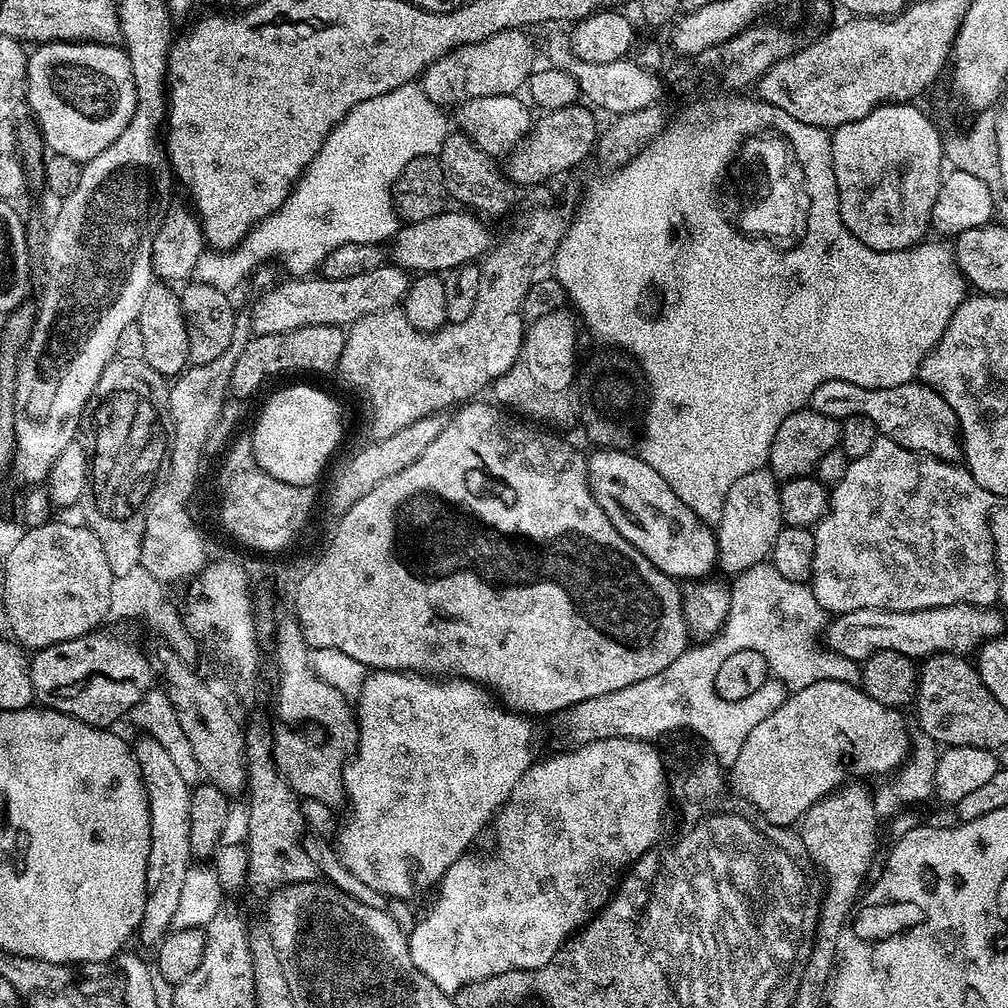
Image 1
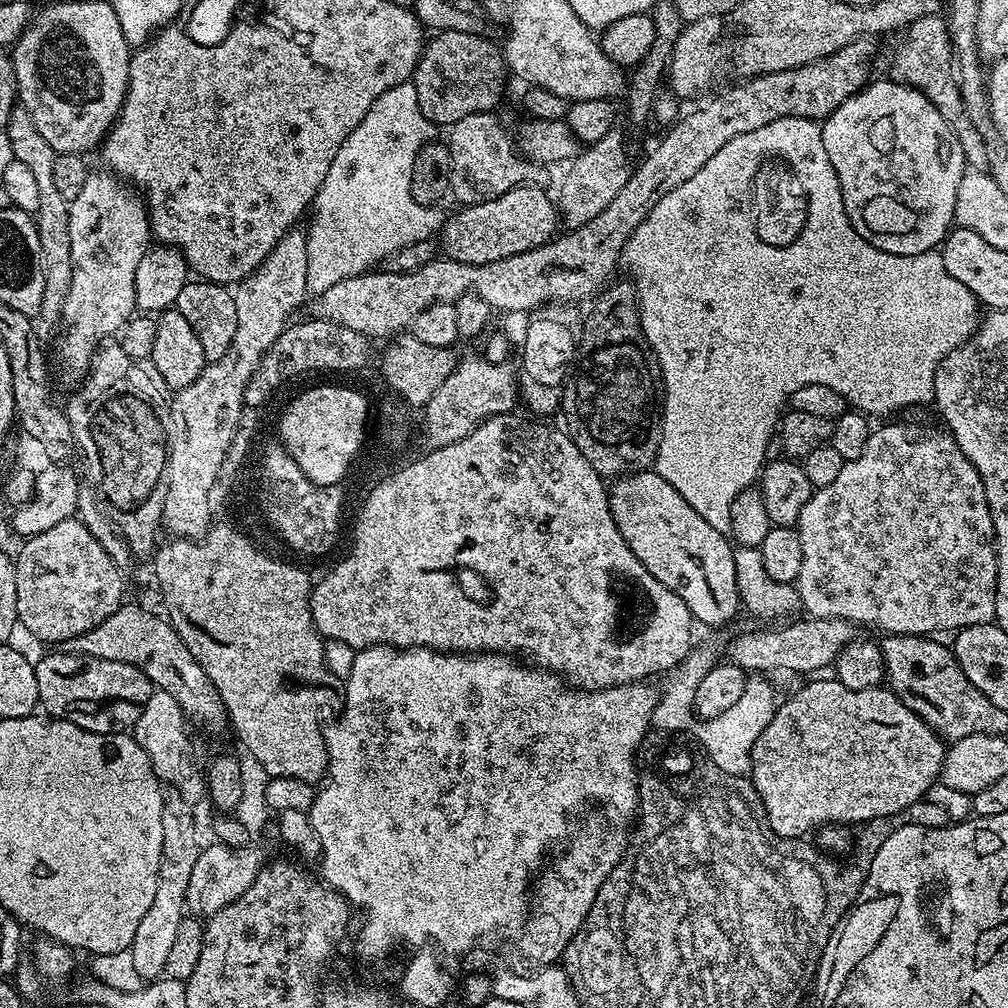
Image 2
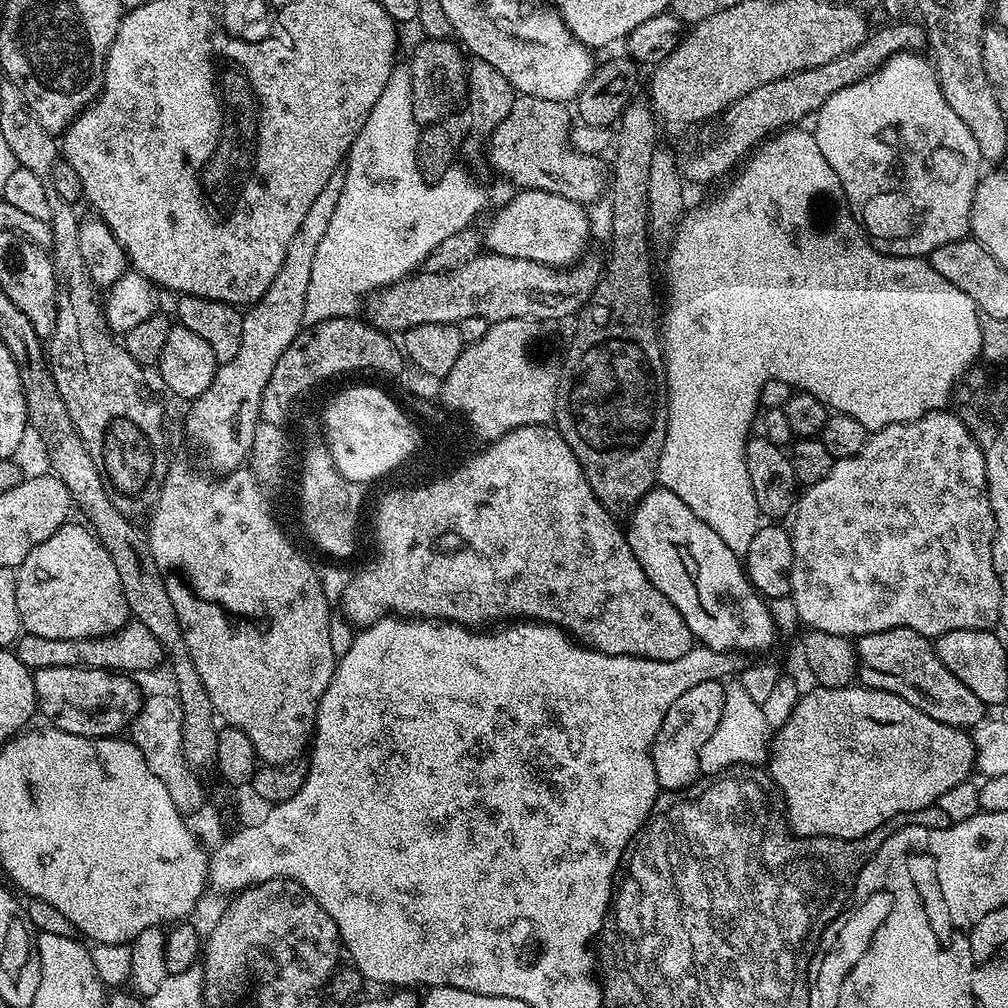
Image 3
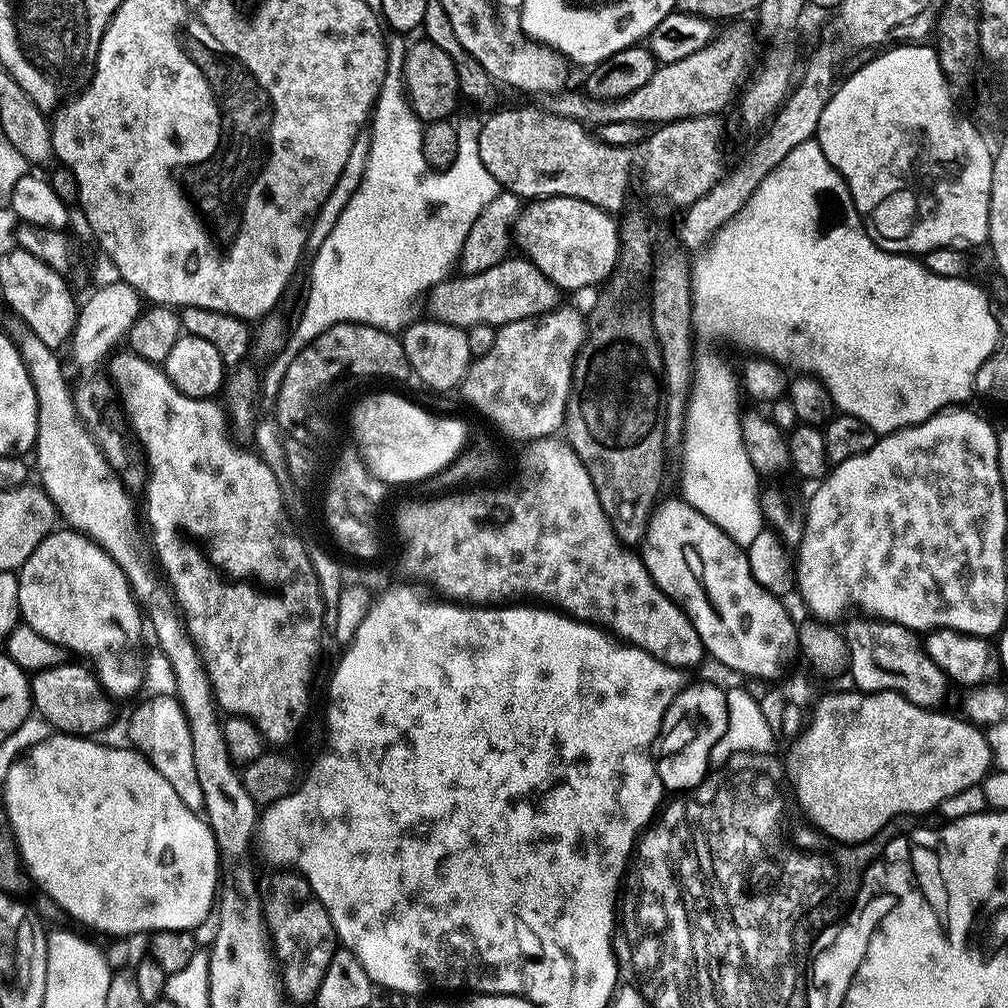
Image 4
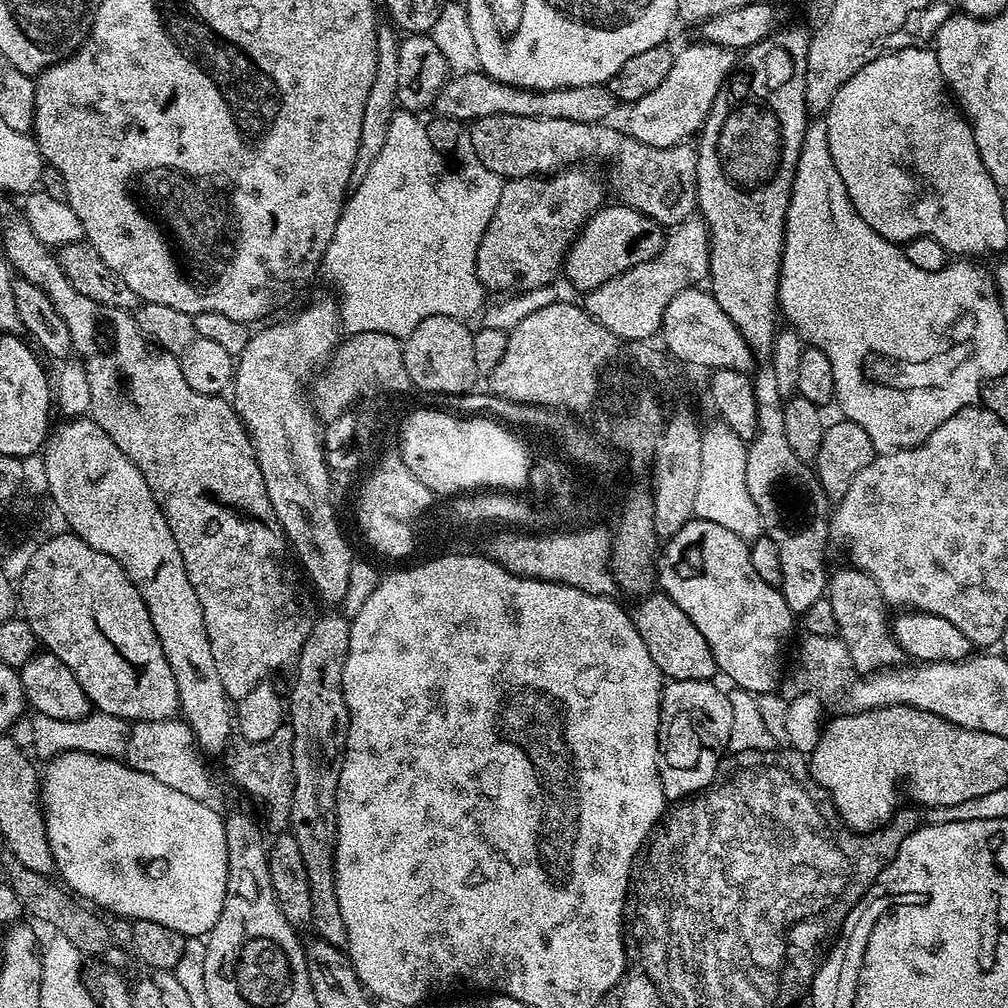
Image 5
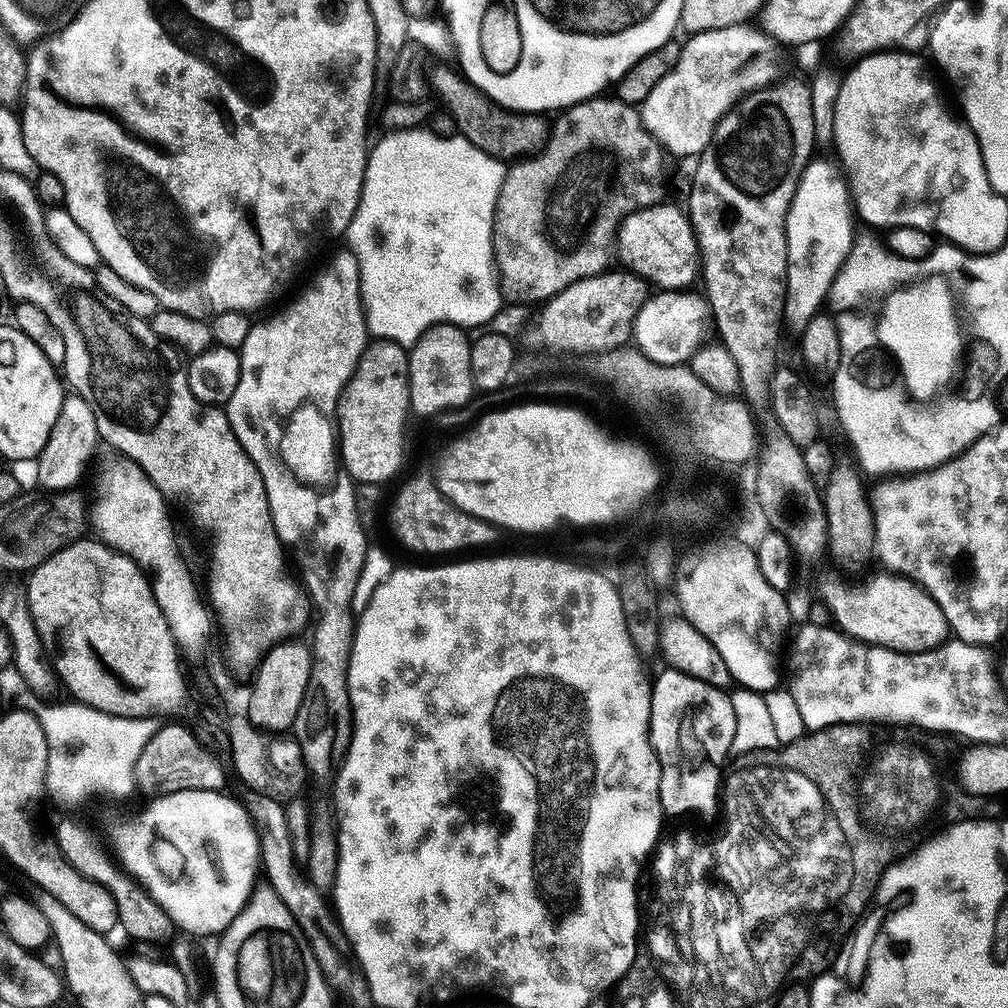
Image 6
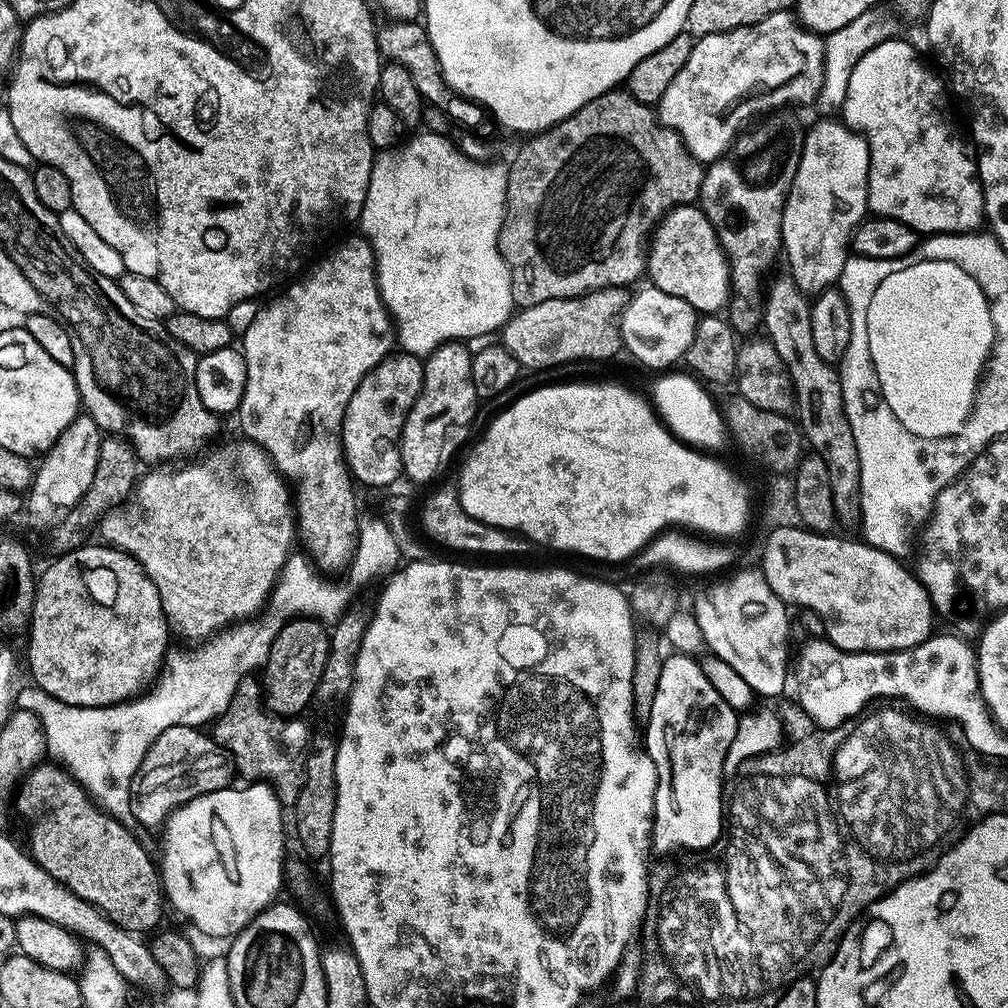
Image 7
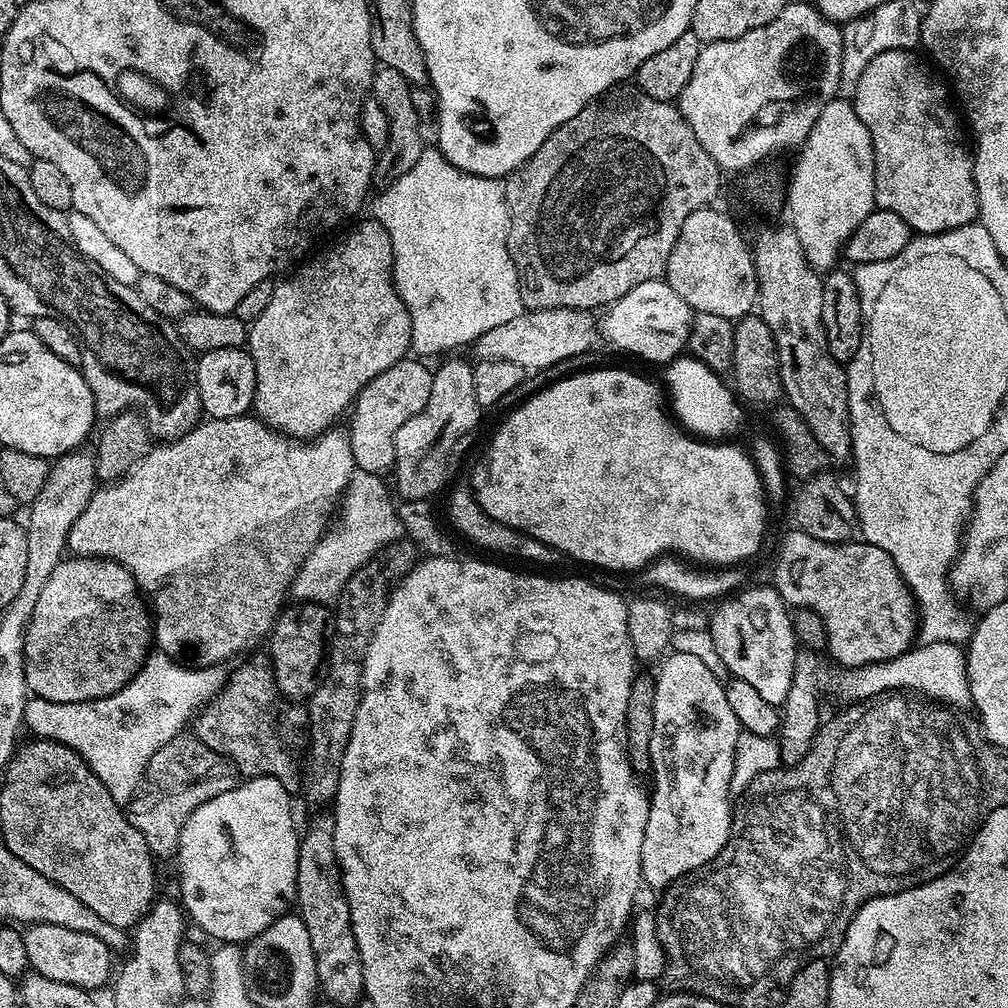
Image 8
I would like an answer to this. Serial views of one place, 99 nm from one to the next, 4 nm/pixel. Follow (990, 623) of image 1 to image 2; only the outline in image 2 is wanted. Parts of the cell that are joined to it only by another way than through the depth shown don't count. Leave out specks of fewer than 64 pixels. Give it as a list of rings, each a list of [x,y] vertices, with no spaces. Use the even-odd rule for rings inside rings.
[[[803,618],[804,620],[793,619],[791,622],[793,624],[788,624],[785,628],[780,628],[777,632],[748,632],[740,637],[737,640],[732,640],[728,644],[728,656],[726,656],[727,663],[738,666],[739,668],[744,669],[745,673],[748,674],[760,674],[756,672],[776,672],[781,668],[784,672],[805,672],[805,674],[811,674],[812,672],[818,670],[819,668],[827,668],[829,665],[835,661],[836,656],[839,654],[848,643],[857,639],[858,628],[857,625],[851,624],[848,620],[830,620],[828,618]]]

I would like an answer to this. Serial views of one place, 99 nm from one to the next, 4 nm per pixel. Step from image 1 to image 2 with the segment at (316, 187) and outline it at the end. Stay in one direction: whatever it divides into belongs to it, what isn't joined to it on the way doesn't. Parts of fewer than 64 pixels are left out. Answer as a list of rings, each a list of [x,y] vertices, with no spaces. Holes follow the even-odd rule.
[[[409,82],[394,86],[378,97],[374,106],[366,110],[366,118],[354,126],[354,134],[342,142],[342,150],[330,162],[330,174],[326,174],[326,182],[322,182],[312,202],[312,225],[306,228],[306,286],[313,297],[321,296],[336,282],[375,269],[390,254],[439,233],[445,213],[440,213],[439,207],[419,204],[412,196],[414,158],[420,147],[433,139],[432,132],[434,125],[418,110],[418,90]]]

